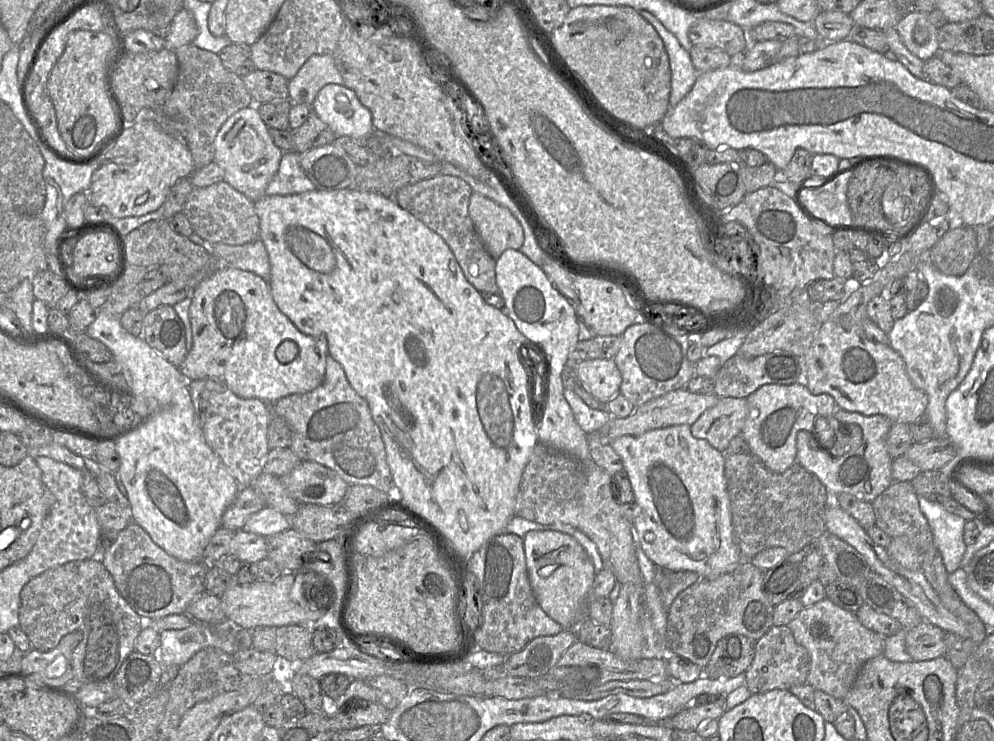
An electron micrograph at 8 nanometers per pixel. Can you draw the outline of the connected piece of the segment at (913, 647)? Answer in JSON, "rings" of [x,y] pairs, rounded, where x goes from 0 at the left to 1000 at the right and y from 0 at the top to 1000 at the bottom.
{"rings":[[[928,839],[923,846],[912,850],[911,879],[919,892],[934,892],[950,885],[953,873],[953,853],[934,841]]]}

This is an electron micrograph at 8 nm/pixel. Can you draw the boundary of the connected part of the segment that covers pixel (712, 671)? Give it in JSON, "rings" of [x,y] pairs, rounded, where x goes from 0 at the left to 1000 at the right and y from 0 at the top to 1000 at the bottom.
{"rings":[[[733,856],[727,860],[707,901],[708,914],[740,914],[756,899],[760,887],[761,865],[746,856]]]}

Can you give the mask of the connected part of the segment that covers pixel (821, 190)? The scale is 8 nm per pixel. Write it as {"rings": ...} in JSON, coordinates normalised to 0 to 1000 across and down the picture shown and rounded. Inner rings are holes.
{"rings":[[[850,232],[839,244],[808,260],[808,274],[820,294],[827,296],[839,308],[857,306],[858,291],[852,273],[853,247],[857,235]]]}

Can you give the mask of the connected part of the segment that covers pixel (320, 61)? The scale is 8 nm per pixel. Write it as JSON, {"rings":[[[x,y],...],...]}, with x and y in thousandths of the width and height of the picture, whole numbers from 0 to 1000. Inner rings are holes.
{"rings":[[[316,73],[290,109],[291,135],[314,143],[321,123],[329,113],[345,115],[334,73]]]}

